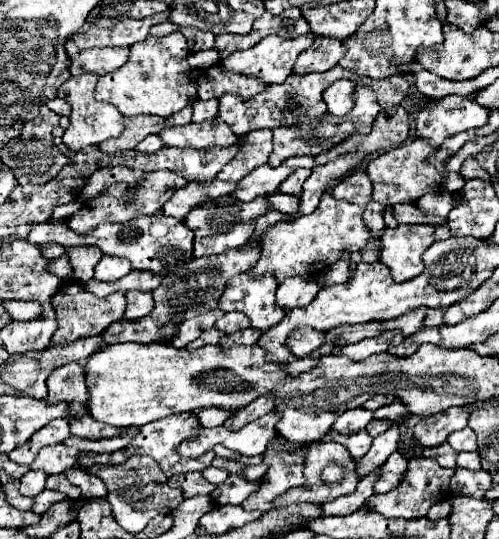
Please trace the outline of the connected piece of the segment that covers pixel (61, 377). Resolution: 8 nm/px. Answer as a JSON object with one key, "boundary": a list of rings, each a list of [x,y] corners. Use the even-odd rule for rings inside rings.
{"boundary":[[[77,362],[57,368],[47,378],[47,388],[49,388],[49,394],[45,400],[49,404],[65,402],[71,408],[69,418],[83,416],[87,390],[85,390],[85,382],[83,382],[83,368]]]}

